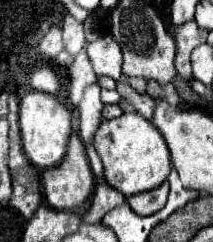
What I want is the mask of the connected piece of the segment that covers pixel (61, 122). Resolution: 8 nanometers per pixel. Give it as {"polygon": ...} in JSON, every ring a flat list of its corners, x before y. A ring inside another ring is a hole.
{"polygon":[[28,92,20,100,20,134,22,134,22,146,30,162,34,162,40,168,50,168,60,163,66,154,68,138,72,132,72,120,70,110,62,100,56,96,44,94,44,92]]}

